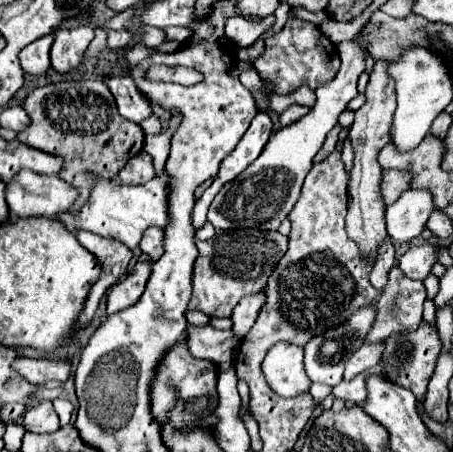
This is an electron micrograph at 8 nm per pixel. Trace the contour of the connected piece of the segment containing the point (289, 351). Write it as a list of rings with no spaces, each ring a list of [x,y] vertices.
[[[273,344],[261,368],[271,390],[283,398],[303,394],[311,386],[311,380],[303,368],[303,348],[297,344]]]

